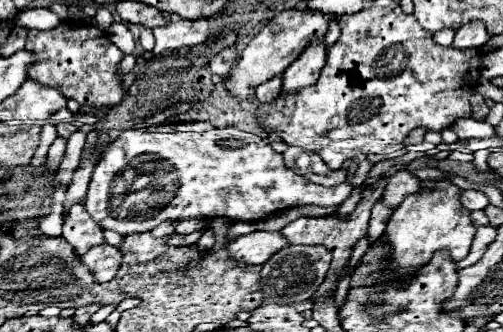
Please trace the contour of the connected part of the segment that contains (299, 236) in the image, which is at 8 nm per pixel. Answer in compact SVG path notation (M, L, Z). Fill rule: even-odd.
M386 177L378 179L374 185L370 185L364 193L362 193L362 199L358 201L356 209L346 217L346 219L340 219L338 215L328 215L328 217L300 217L292 223L288 223L282 233L290 239L290 243L300 243L300 245L322 245L326 247L330 253L332 253L332 265L330 265L330 273L328 273L328 279L320 285L320 289L324 289L324 293L328 289L332 289L338 281L336 273L340 271L340 265L344 265L344 261L348 261L358 237L362 237L368 229L368 219L370 219L370 209L372 205L382 197L384 193L384 187L386 187Z

